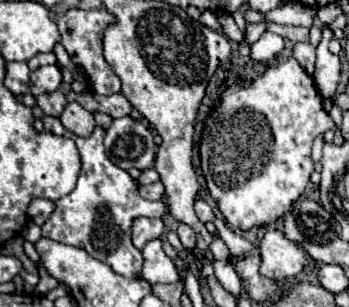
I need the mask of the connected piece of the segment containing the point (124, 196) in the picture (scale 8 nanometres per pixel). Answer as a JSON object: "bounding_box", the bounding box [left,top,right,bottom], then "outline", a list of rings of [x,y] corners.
{"bounding_box":[42,116,166,278],"outline":[[[44,116],[42,120],[44,120],[44,130],[58,134],[58,136],[72,138],[82,158],[82,170],[78,174],[76,188],[68,196],[56,202],[52,216],[42,226],[42,236],[62,242],[62,244],[84,248],[90,256],[108,264],[116,274],[138,278],[140,268],[142,268],[142,254],[138,248],[134,248],[132,238],[130,238],[132,222],[140,216],[160,218],[166,212],[164,202],[152,202],[152,200],[142,198],[138,194],[138,184],[130,178],[130,174],[120,170],[118,166],[112,166],[112,162],[108,162],[104,154],[104,144],[102,144],[104,140],[102,128],[96,126],[88,138],[80,138],[68,132],[58,118]]]}

